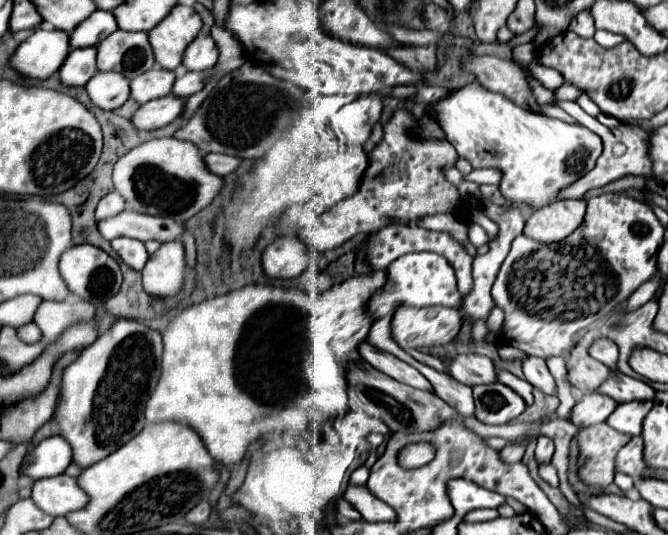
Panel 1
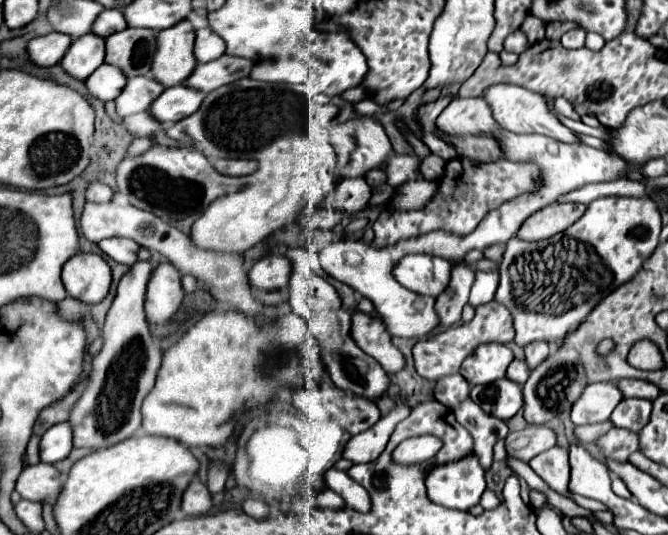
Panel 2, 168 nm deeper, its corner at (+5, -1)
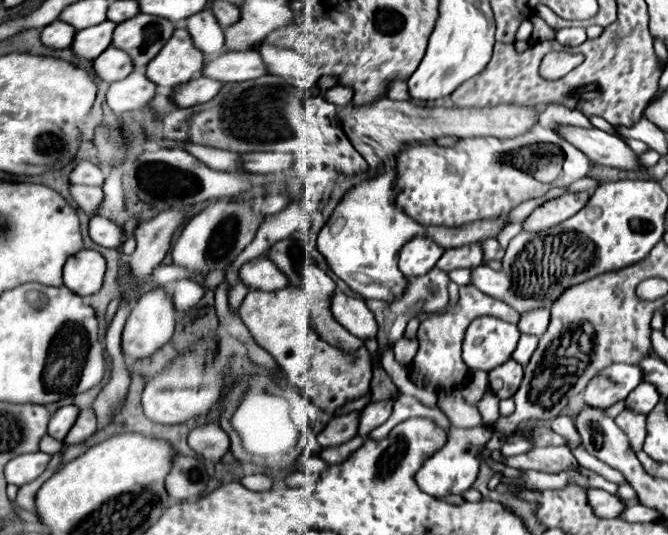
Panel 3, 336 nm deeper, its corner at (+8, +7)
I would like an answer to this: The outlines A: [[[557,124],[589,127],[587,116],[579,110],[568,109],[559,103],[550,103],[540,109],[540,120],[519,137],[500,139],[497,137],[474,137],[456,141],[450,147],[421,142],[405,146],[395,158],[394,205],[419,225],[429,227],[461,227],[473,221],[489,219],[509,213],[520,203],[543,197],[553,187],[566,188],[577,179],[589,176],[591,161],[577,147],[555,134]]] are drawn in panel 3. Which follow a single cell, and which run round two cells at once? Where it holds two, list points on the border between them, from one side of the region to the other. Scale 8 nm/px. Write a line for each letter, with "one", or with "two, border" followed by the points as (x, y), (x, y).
A: one

